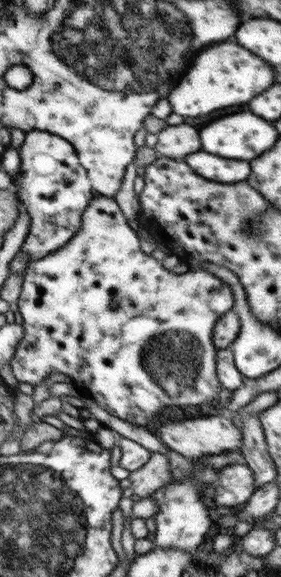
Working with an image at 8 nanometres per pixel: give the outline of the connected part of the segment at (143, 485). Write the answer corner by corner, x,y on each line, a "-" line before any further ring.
152,452
144,467
129,474
128,479
131,481
129,487
134,490
134,494
140,498
150,498
154,493
158,493
158,489
172,483
170,462
166,456

